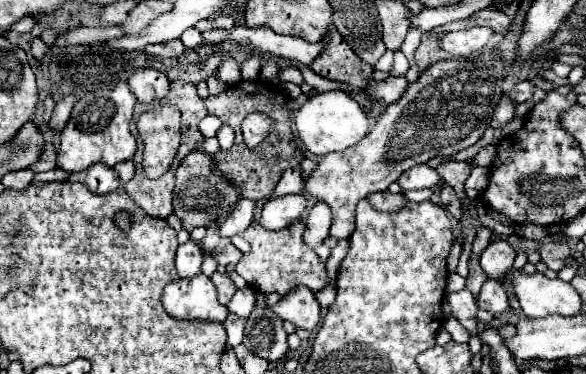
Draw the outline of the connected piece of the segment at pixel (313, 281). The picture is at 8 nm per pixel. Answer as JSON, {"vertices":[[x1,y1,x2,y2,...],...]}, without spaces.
{"vertices":[[252,222,240,236,252,246,250,254,244,254,242,260,236,264,236,272,252,286,258,288,260,292,278,292,286,294,298,284,304,284,318,292,324,288,330,280,326,274,326,262,318,258,318,254,304,242,304,224,294,222,288,230,278,230,270,232,264,230,260,224]]}

